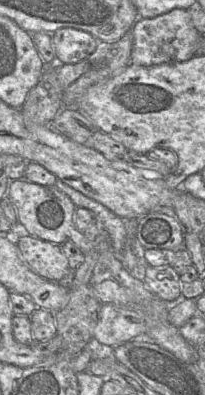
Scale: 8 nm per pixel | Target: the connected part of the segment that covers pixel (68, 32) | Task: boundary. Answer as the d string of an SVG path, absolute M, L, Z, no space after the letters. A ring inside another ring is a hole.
M61 28L51 35L55 60L64 64L74 64L84 60L95 51L100 42L89 32L76 28Z

